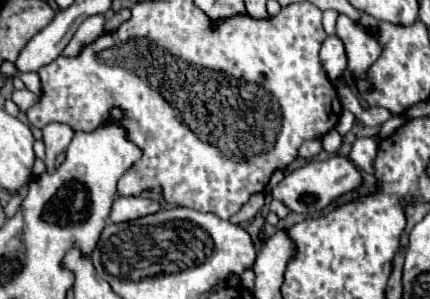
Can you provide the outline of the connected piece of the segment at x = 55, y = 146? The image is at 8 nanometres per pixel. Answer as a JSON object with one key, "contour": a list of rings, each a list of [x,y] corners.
{"contour":[[[50,123],[42,129],[42,133],[44,133],[44,145],[46,145],[46,159],[44,159],[46,173],[54,173],[56,171],[54,159],[58,153],[66,151],[66,147],[70,145],[70,141],[74,137],[74,131],[62,123]]]}

